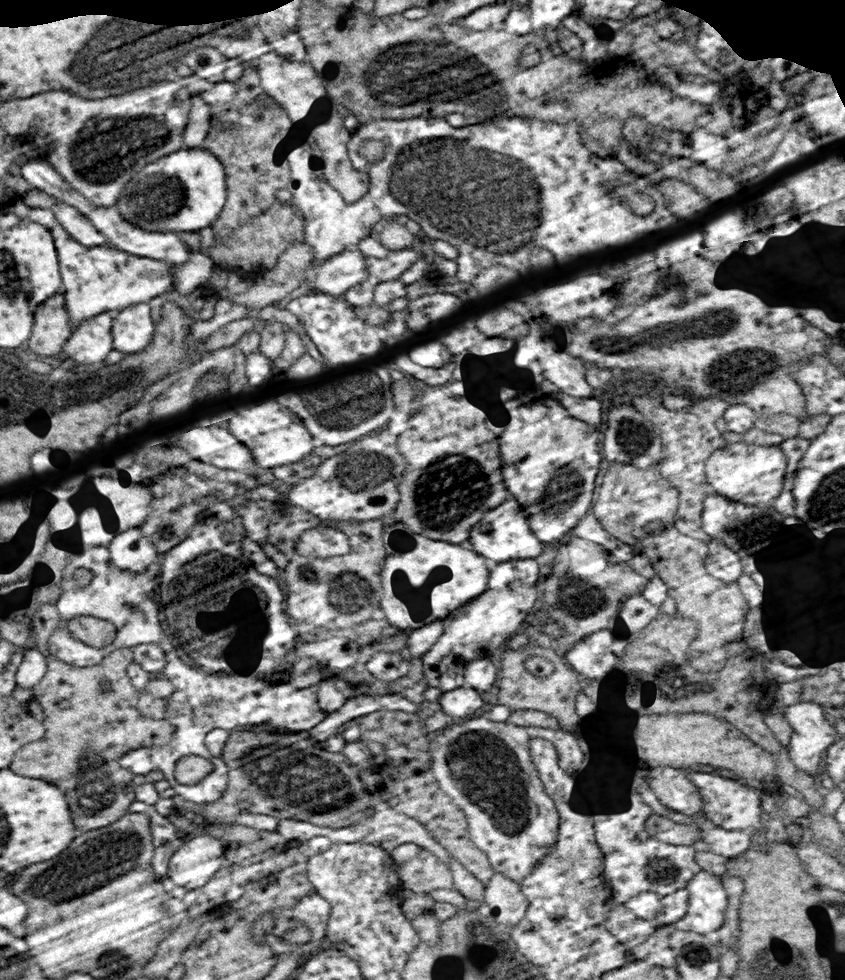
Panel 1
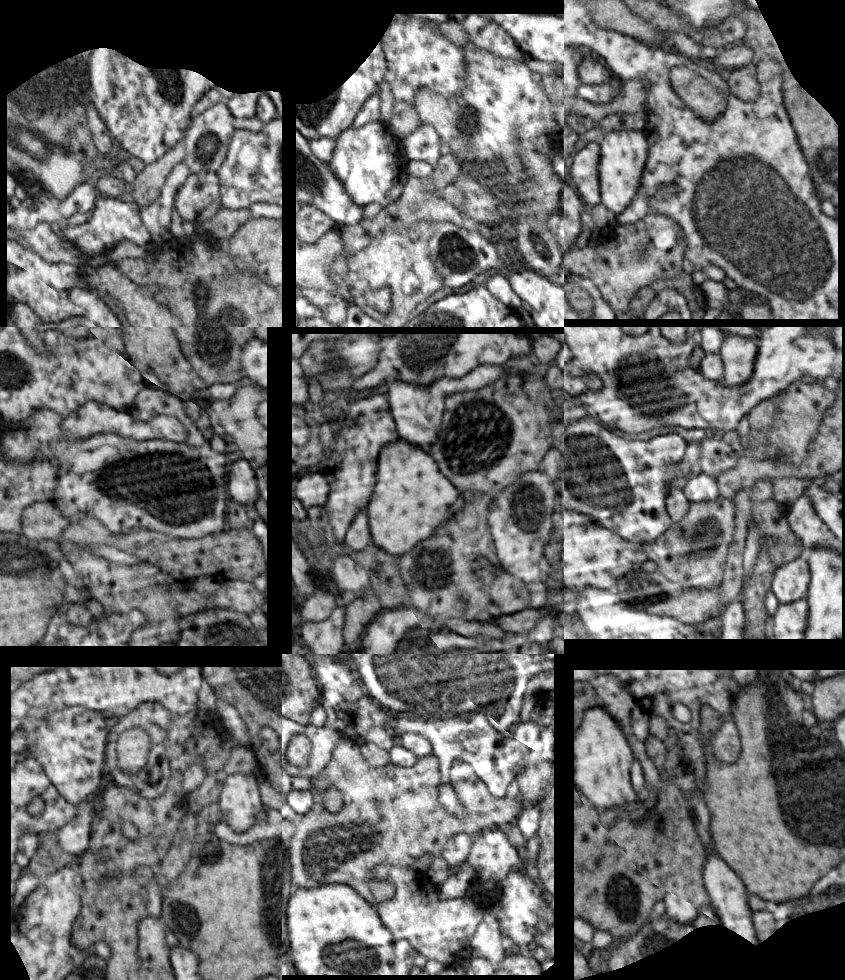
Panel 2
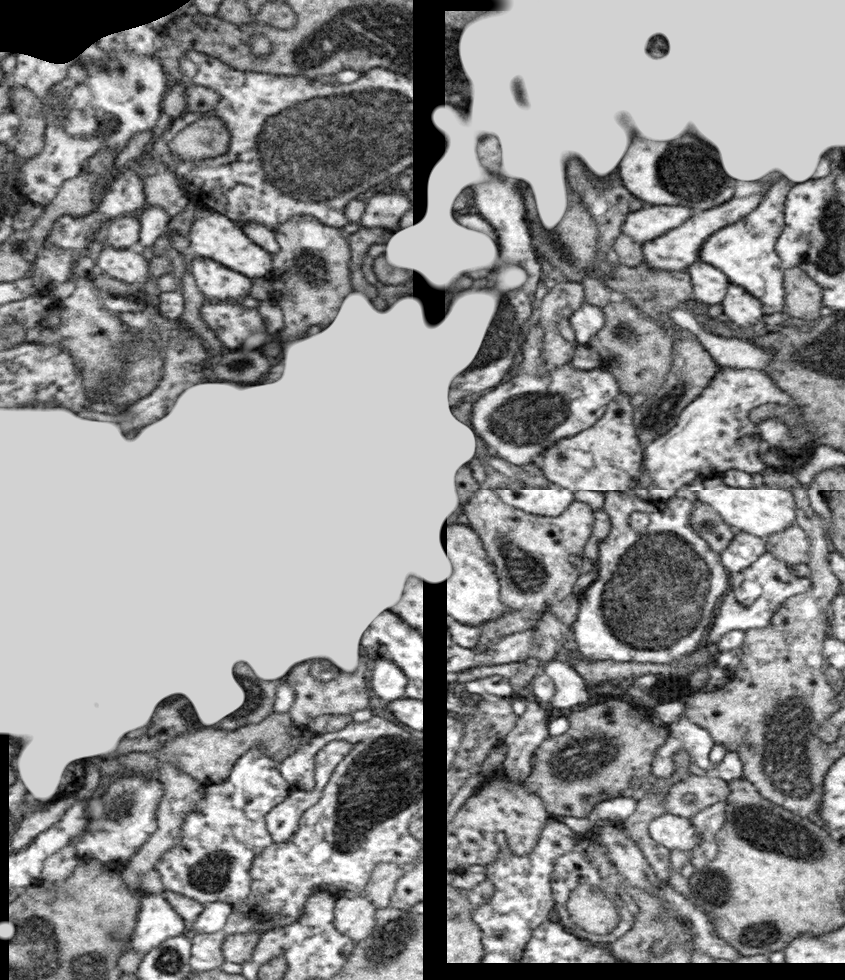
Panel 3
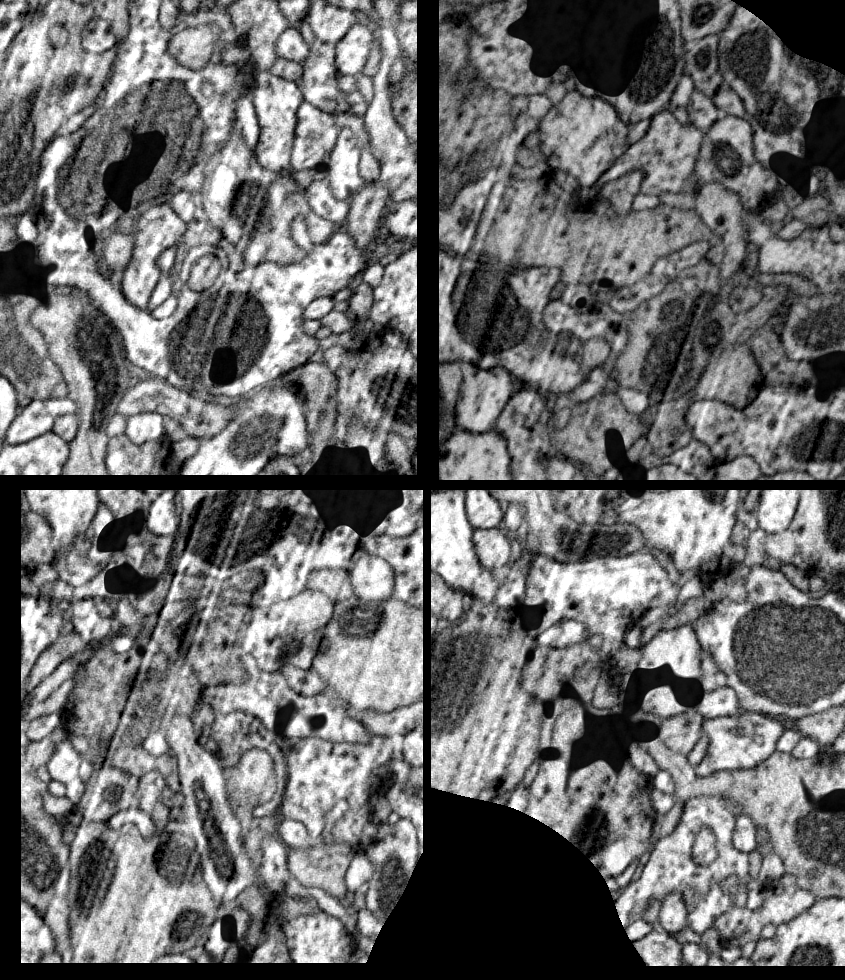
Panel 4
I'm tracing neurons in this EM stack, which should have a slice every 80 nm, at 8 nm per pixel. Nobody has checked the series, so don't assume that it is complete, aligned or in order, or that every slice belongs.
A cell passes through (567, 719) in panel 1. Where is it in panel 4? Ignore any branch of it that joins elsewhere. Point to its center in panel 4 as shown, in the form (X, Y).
(598, 433)

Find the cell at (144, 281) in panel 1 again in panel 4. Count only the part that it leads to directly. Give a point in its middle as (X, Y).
(437, 522)

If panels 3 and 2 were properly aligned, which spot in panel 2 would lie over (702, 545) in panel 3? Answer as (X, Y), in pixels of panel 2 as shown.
(520, 703)

